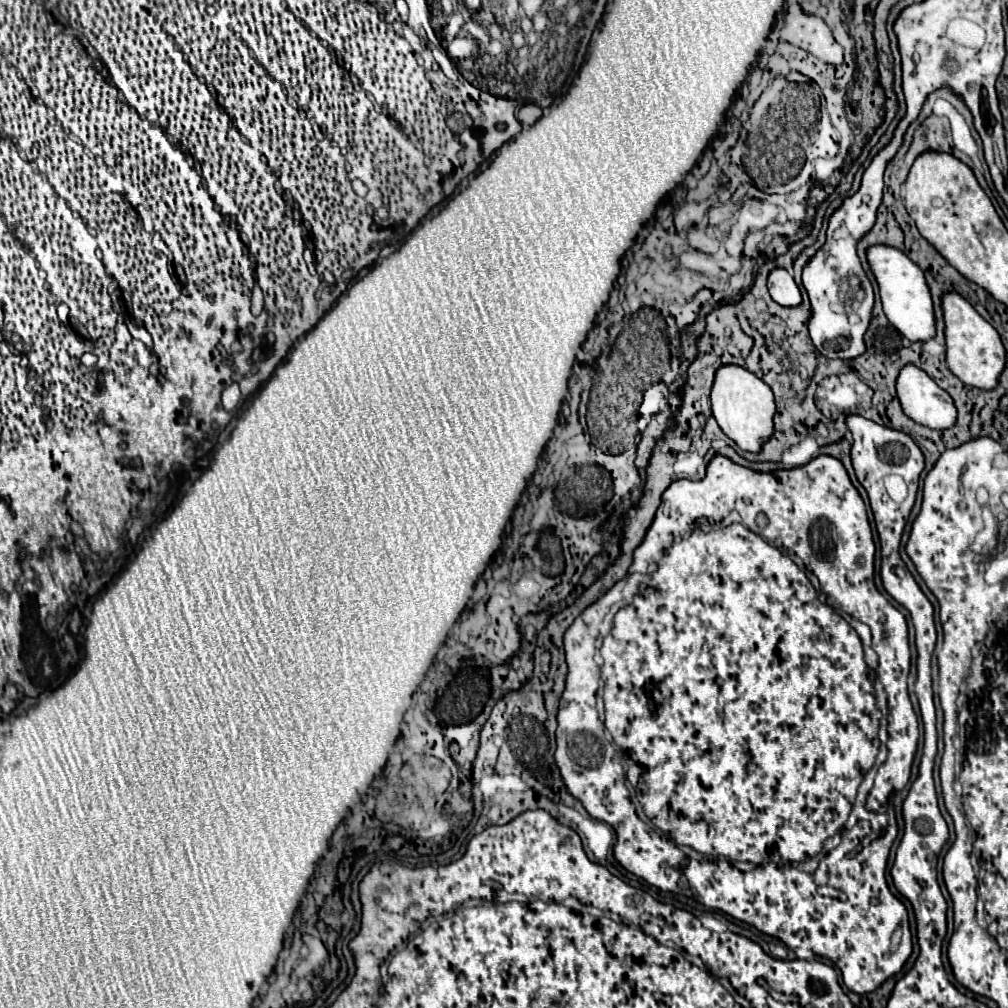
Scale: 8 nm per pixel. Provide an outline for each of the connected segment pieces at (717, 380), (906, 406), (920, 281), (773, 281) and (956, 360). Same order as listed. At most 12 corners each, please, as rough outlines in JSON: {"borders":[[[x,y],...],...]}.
{"borders":[[[738,364],[716,370],[712,412],[742,450],[772,436],[772,390]],[[916,364],[900,370],[904,414],[936,430],[954,426],[952,398]],[[898,248],[866,250],[890,324],[934,338],[930,288]],[[784,268],[768,274],[768,290],[780,306],[798,306],[802,296]],[[958,292],[942,294],[948,370],[992,390],[998,332]]]}

